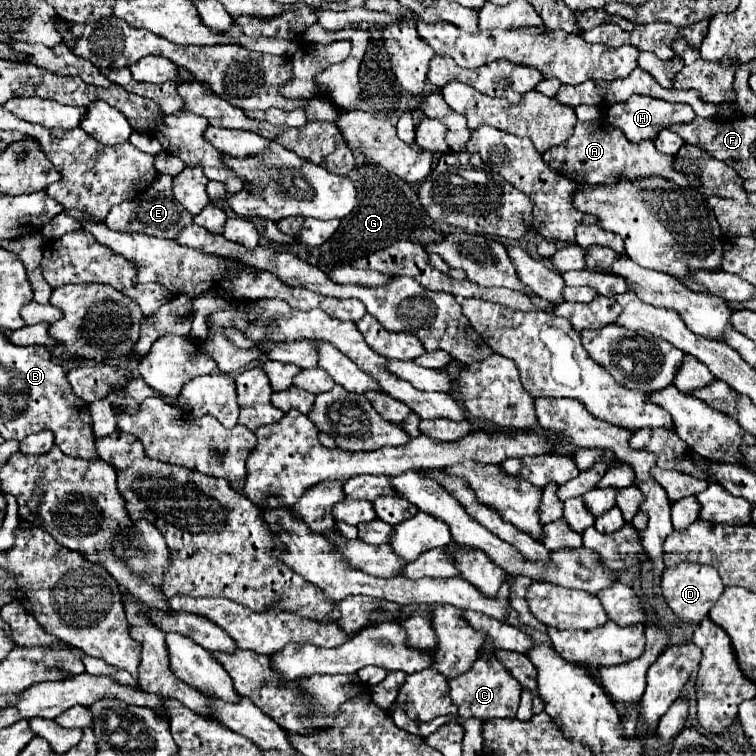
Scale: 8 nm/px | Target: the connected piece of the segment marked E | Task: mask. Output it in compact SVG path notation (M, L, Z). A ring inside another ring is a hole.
M159 174L153 182L153 186L149 186L149 192L145 196L139 198L131 198L121 202L119 206L113 206L113 210L109 210L105 224L111 230L123 230L123 232L143 232L149 236L157 236L157 238L175 238L177 232L193 222L193 216L173 198L171 192L171 176L163 176Z

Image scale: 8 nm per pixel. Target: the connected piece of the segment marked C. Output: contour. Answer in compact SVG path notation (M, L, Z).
M479 656L469 672L449 680L449 688L451 688L451 700L459 706L459 716L463 718L477 716L483 720L515 718L519 708L519 696L523 692L519 682L501 664L497 664L493 656L485 656L485 658Z

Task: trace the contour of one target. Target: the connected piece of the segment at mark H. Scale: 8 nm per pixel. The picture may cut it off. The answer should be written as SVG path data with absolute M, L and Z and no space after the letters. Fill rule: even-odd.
M633 96L625 102L613 104L607 110L609 124L619 128L625 134L625 138L629 138L629 142L635 142L635 144L643 140L655 140L663 128L671 128L673 124L689 124L693 118L695 114L689 104L669 104L665 100L657 100L649 96Z

